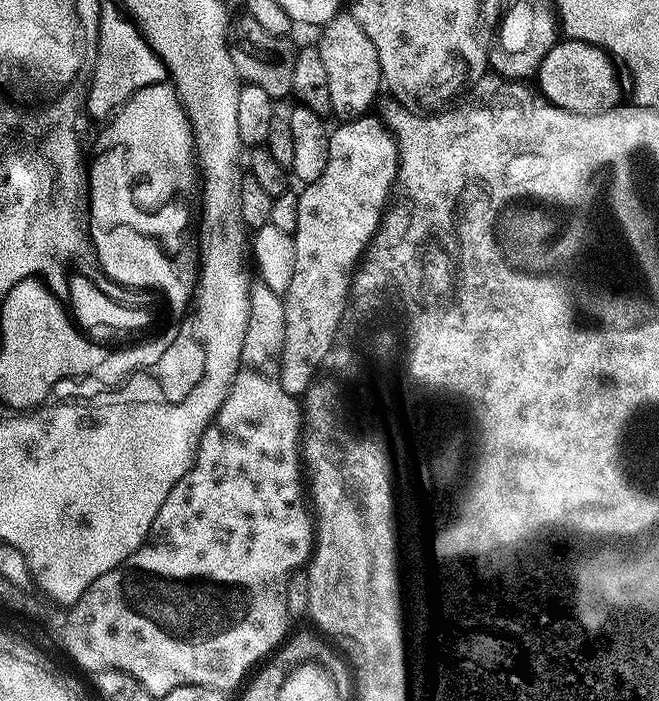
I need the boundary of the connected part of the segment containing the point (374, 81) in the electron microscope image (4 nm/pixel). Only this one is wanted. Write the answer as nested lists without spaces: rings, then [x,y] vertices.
[[[351,14],[337,15],[331,24],[323,29],[324,37],[318,41],[318,47],[322,54],[322,62],[326,65],[326,75],[330,77],[330,102],[332,111],[340,118],[355,118],[361,114],[367,113],[368,108],[376,100],[380,88],[382,92],[382,81],[380,78],[380,63],[378,62],[378,50],[374,50],[374,42],[362,34],[362,26]]]

